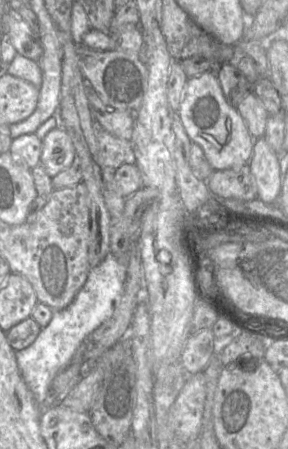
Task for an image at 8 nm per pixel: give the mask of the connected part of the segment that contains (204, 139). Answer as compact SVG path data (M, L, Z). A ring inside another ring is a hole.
M215 72L188 79L178 115L187 136L201 147L212 170L240 169L249 163L255 140L237 109L227 103Z

